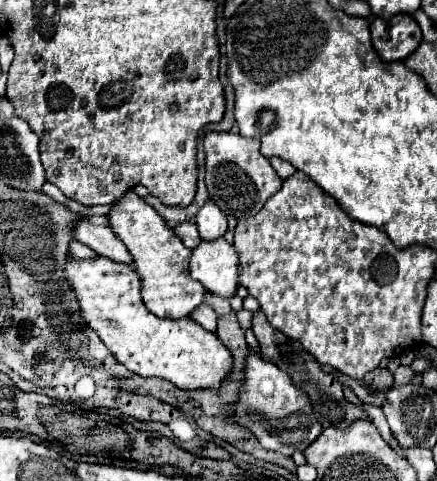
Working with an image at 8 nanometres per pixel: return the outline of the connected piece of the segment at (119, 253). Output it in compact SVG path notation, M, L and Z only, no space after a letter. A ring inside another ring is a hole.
M81 220L75 228L75 238L113 262L133 264L133 256L129 254L127 246L105 224L95 224L93 220Z

